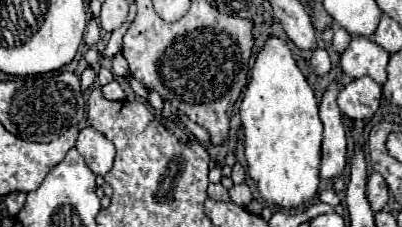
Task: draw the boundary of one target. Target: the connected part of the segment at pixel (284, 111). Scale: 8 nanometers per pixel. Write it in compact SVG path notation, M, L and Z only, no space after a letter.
M271 35L255 57L251 81L239 109L245 131L245 159L249 175L269 205L299 207L319 191L321 133L315 91L293 59L289 45Z

